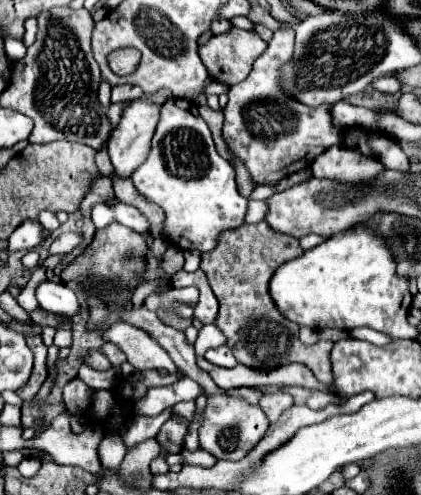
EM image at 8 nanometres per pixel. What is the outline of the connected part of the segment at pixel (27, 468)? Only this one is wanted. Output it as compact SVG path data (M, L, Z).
M23 458L23 461L21 461L18 465L20 473L26 478L36 475L40 467L40 462L35 458Z

